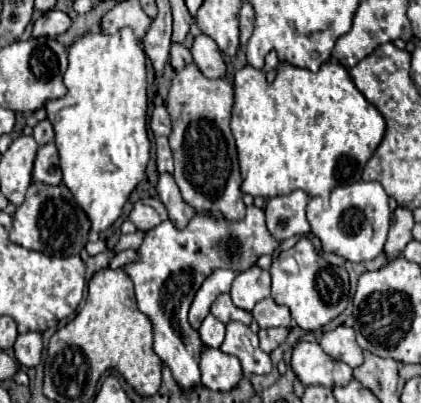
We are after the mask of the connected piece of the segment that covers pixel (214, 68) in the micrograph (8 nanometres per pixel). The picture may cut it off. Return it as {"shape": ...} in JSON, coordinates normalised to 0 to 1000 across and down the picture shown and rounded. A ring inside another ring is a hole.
{"shape":[[[477,84],[463,94],[463,109],[454,119],[454,134],[458,134],[458,149],[468,159],[468,169],[501,199],[511,194],[530,194],[534,189],[534,149],[515,119],[515,109]]]}

